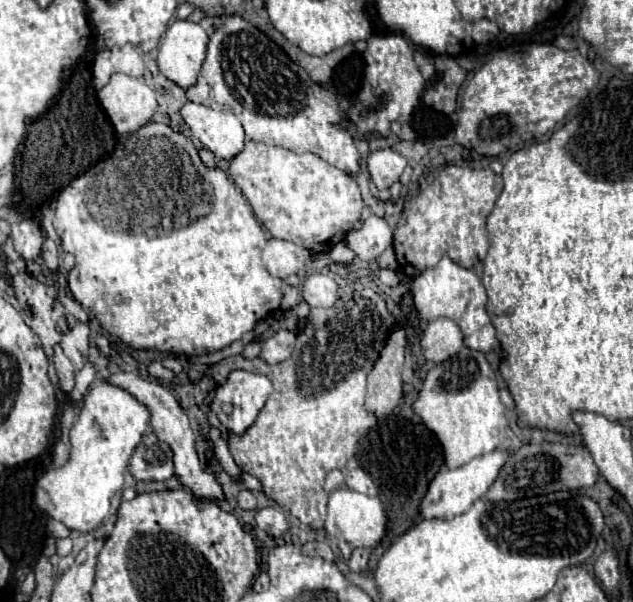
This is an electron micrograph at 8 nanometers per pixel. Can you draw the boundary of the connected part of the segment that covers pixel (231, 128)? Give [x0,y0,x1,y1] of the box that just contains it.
[181,103,245,161]

